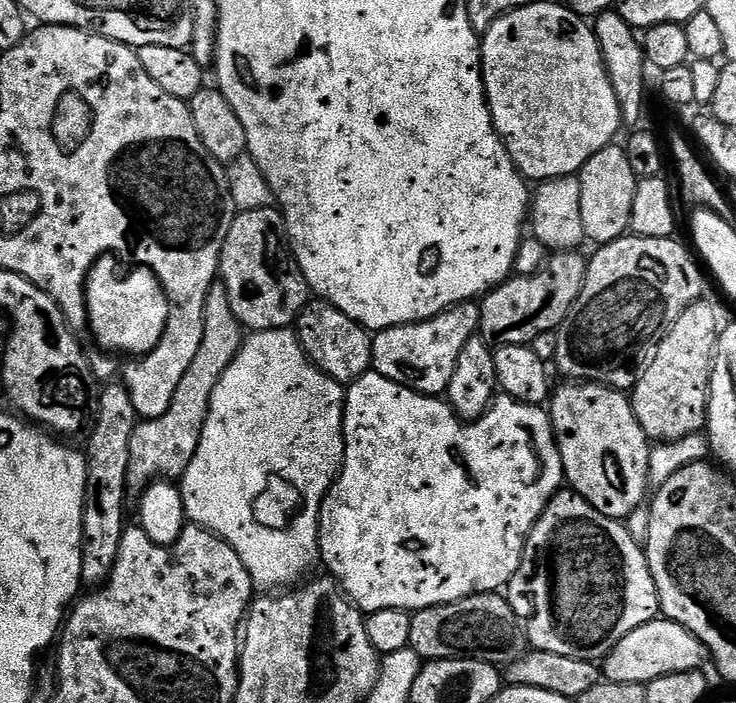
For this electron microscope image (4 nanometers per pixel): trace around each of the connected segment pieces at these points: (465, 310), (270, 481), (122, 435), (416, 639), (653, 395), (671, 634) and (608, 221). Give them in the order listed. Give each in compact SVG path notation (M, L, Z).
M465 302L447 308L429 320L419 320L417 324L387 328L372 336L372 368L410 390L427 396L440 396L447 393L450 378L454 378L454 366L458 366L462 346L466 346L479 326L479 303Z
M270 328L266 331L252 332L247 335L240 346L240 353L230 362L230 366L222 374L214 394L210 398L210 406L206 414L206 422L202 426L202 438L198 442L198 450L186 466L183 476L179 477L178 487L184 503L184 515L197 528L205 528L215 536L234 546L238 558L242 558L242 566L250 574L253 585L260 590L280 590L287 580L303 574L307 568L318 564L320 555L320 507L324 495L332 489L332 484L340 474L340 467L344 465L344 397L345 385L339 384L322 370L318 370L312 359L304 353L304 347L295 331L288 328Z
M123 382L105 383L101 387L100 405L90 428L92 437L88 440L88 448L86 447L88 473L82 510L82 581L85 585L92 584L88 586L100 586L107 581L122 546L122 534L126 527L124 499L129 499L130 496L130 438L137 423L138 417L128 387Z
M477 592L453 604L439 604L411 613L410 642L421 661L484 660L488 664L507 666L526 651L526 637L520 619L514 614L507 595L495 592Z
M701 298L686 306L668 332L660 339L648 367L640 376L636 387L631 389L632 409L642 430L652 442L671 442L686 436L695 436L708 422L708 391L712 385L712 361L716 358L716 312Z
M657 618L646 622L646 626L638 626L638 630L630 630L622 642L610 650L610 654L602 661L603 679L610 682L630 682L631 684L648 685L654 678L662 678L666 674L678 672L694 672L703 669L706 661L706 649L689 628L678 622Z
M609 146L598 150L598 154L594 154L586 161L578 175L582 186L582 226L585 237L589 241L593 240L593 245L599 246L625 235L630 228L630 210L634 210L634 194L638 177L634 174L634 170L630 170L630 158L626 158L623 147Z

